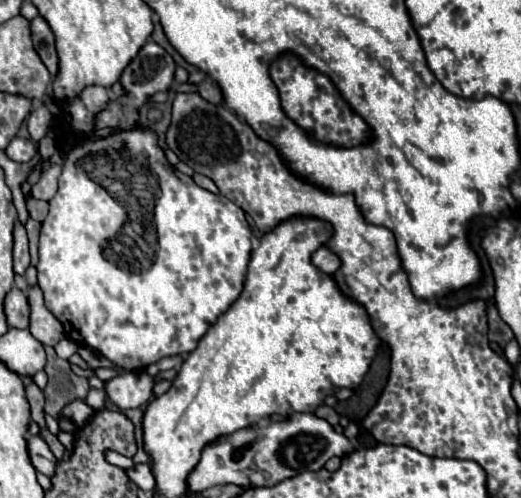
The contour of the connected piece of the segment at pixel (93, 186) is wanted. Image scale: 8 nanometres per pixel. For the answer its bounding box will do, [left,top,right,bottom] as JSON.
[37,40,251,370]

